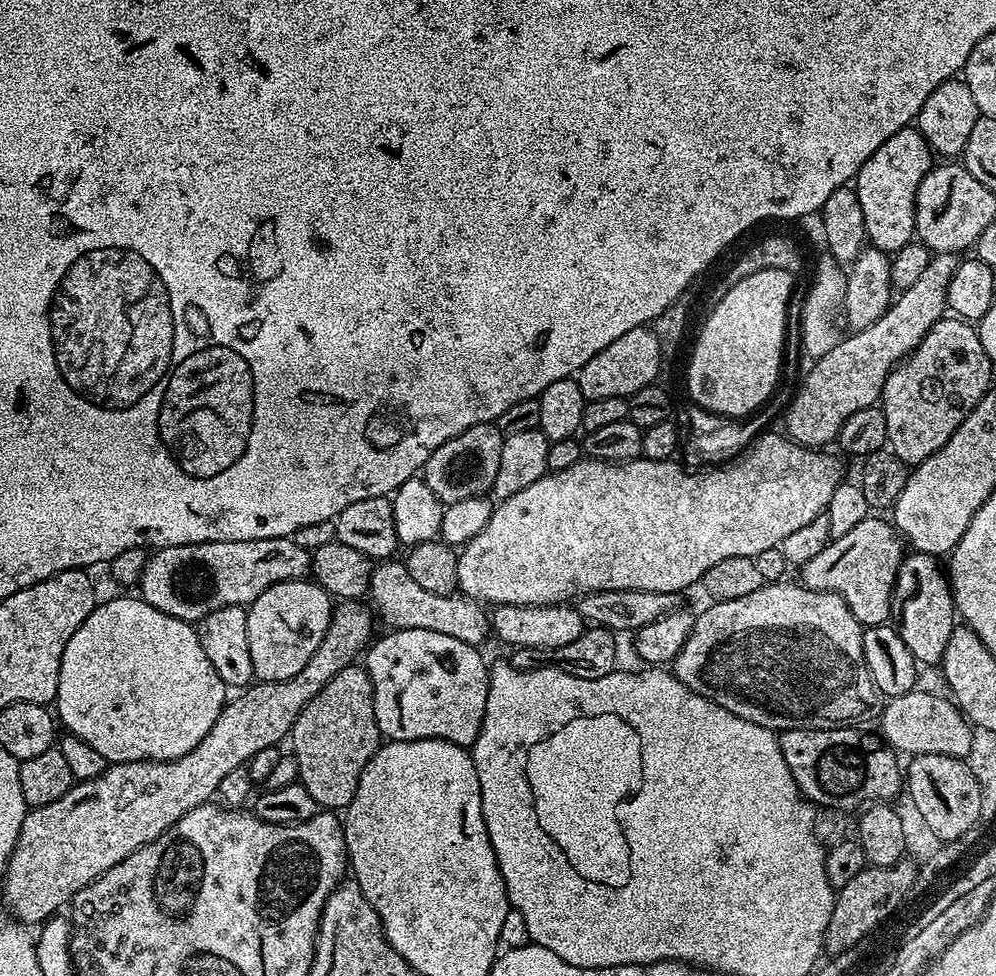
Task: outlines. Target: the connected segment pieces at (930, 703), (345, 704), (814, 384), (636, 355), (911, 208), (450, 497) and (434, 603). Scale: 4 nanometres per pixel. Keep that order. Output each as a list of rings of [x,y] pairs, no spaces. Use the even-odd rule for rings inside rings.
[[[920,691],[893,696],[883,705],[878,725],[888,747],[900,754],[909,752],[912,758],[918,755],[967,757],[972,748],[973,725],[947,695],[935,696],[932,692]]]
[[[349,666],[343,668],[338,674],[334,674],[334,678],[330,678],[330,682],[326,682],[326,686],[322,686],[322,690],[318,690],[318,694],[314,694],[314,698],[310,698],[310,702],[302,710],[302,714],[298,714],[290,733],[290,745],[292,744],[290,752],[291,755],[295,756],[296,765],[300,771],[299,783],[303,784],[306,790],[310,790],[310,798],[314,798],[314,802],[324,810],[347,809],[348,803],[354,798],[354,790],[358,790],[358,778],[362,774],[366,762],[370,762],[370,758],[374,758],[374,754],[380,749],[381,743],[382,737],[378,730],[378,722],[374,718],[374,690],[368,677],[368,669],[363,666]]]
[[[937,252],[932,254],[926,264],[926,270],[922,271],[909,288],[903,289],[889,304],[888,309],[876,319],[873,324],[852,330],[837,342],[832,350],[818,357],[812,364],[813,368],[804,376],[788,413],[784,416],[784,424],[787,435],[795,440],[797,444],[803,444],[805,448],[823,449],[839,437],[842,426],[850,414],[858,410],[866,410],[873,407],[883,397],[884,383],[893,368],[912,353],[922,342],[922,338],[930,331],[938,321],[945,319],[948,306],[948,287],[956,273],[961,257],[955,252]]]
[[[651,327],[626,330],[622,338],[610,342],[606,350],[594,354],[594,358],[590,358],[590,362],[586,362],[586,366],[580,369],[578,373],[580,389],[585,401],[619,396],[627,398],[657,379],[660,363],[662,363],[660,343]]]
[[[909,126],[890,134],[856,171],[854,189],[865,219],[865,233],[880,251],[896,253],[916,235],[916,195],[922,178],[934,166],[934,153],[919,128]]]
[[[495,423],[479,424],[470,426],[470,430],[462,430],[462,434],[442,442],[442,446],[438,446],[434,454],[430,454],[422,469],[422,479],[446,506],[462,502],[462,498],[474,498],[491,493],[502,459],[504,437]]]
[[[389,558],[377,563],[373,567],[372,580],[366,591],[375,615],[384,619],[385,629],[438,630],[438,634],[450,634],[450,638],[458,638],[458,642],[477,646],[483,645],[484,639],[489,639],[490,616],[477,601],[470,600],[463,594],[443,596],[430,594],[430,590],[422,590],[422,586],[418,586],[418,582],[410,578],[407,563],[400,561],[399,564],[398,561],[399,559]]]

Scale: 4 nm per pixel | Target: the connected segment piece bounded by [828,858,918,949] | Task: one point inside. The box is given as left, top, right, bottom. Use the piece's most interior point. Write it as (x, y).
(864, 897)

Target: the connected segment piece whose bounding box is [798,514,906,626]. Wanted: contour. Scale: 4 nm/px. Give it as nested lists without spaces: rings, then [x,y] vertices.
[[[869,514],[865,520],[858,522],[858,526],[854,526],[854,530],[842,534],[842,538],[829,540],[822,554],[810,558],[810,562],[802,565],[798,576],[799,583],[805,588],[814,592],[833,592],[841,596],[862,626],[883,624],[892,616],[892,587],[896,581],[896,571],[906,555],[905,541],[898,535],[895,527],[887,519],[879,520],[876,516],[879,515]]]

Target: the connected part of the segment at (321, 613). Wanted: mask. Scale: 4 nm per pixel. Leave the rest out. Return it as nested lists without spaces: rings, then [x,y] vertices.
[[[311,579],[287,580],[270,586],[264,593],[259,594],[248,608],[248,629],[250,630],[250,658],[254,658],[254,670],[261,681],[289,680],[294,678],[310,662],[314,650],[318,650],[318,642],[326,634],[330,626],[333,597],[328,595],[326,589]]]

